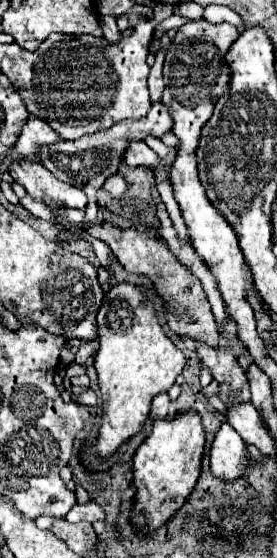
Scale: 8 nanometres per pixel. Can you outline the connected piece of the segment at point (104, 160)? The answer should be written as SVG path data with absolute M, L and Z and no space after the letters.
M153 103L151 109L149 109L149 113L143 119L137 119L137 121L135 119L125 119L125 121L115 123L109 129L101 129L101 131L91 133L91 135L73 139L73 141L59 139L57 143L53 143L49 147L43 147L39 151L39 161L59 181L65 181L65 183L81 189L89 197L89 203L87 203L87 209L85 209L85 213L87 213L85 215L85 223L95 223L97 221L97 213L99 213L99 207L95 203L95 193L105 183L107 177L111 177L111 175L117 173L117 167L123 161L123 153L125 153L127 143L133 141L133 139L143 141L147 135L161 137L163 133L171 131L171 127L173 127L173 119L171 119L169 111L163 107L163 103Z

